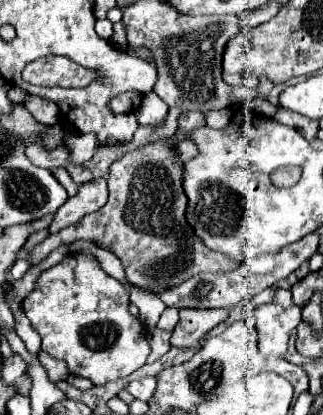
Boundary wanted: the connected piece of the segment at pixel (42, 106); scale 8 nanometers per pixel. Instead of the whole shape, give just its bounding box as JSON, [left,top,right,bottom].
[24,95,59,124]

